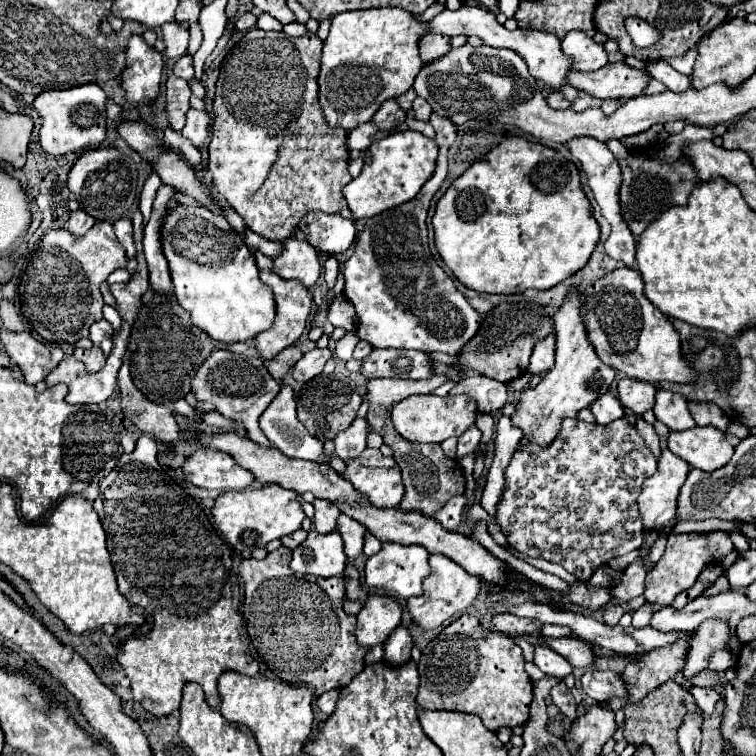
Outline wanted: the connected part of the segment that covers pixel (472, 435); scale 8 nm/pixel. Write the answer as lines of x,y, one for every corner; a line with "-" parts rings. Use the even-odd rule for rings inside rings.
473,424
469,430
465,430
465,432
459,436
457,460
461,460
461,458
473,454
475,448
477,448
477,444
479,444
479,440
481,440
481,432
479,432
479,428

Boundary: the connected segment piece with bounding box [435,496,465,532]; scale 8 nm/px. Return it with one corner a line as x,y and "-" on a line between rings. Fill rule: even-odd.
465,496
463,498
455,498
453,502
449,502
449,506
445,506
445,510
441,510
441,514
437,514
435,518
447,528
447,530
459,530
461,522
463,522
463,516
461,516
461,510
465,506

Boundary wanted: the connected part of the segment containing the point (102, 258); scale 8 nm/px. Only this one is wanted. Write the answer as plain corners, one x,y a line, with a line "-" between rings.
95,222
93,228
85,236
73,236
69,230
49,230
37,252
29,258
25,274
19,284
19,296
21,296
21,312
27,318
27,322
33,326
33,330
51,344
75,344
79,338
87,338
87,330
93,322
103,318
103,296
101,296
101,282
107,280
107,276
119,268
127,268
127,256
125,250
121,250
121,244
117,242
115,230
111,222

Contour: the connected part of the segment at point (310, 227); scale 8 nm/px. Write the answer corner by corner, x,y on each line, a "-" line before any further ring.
307,214
299,222
299,230
309,244
325,254
341,254
349,250
359,234
355,220
343,218
341,214

